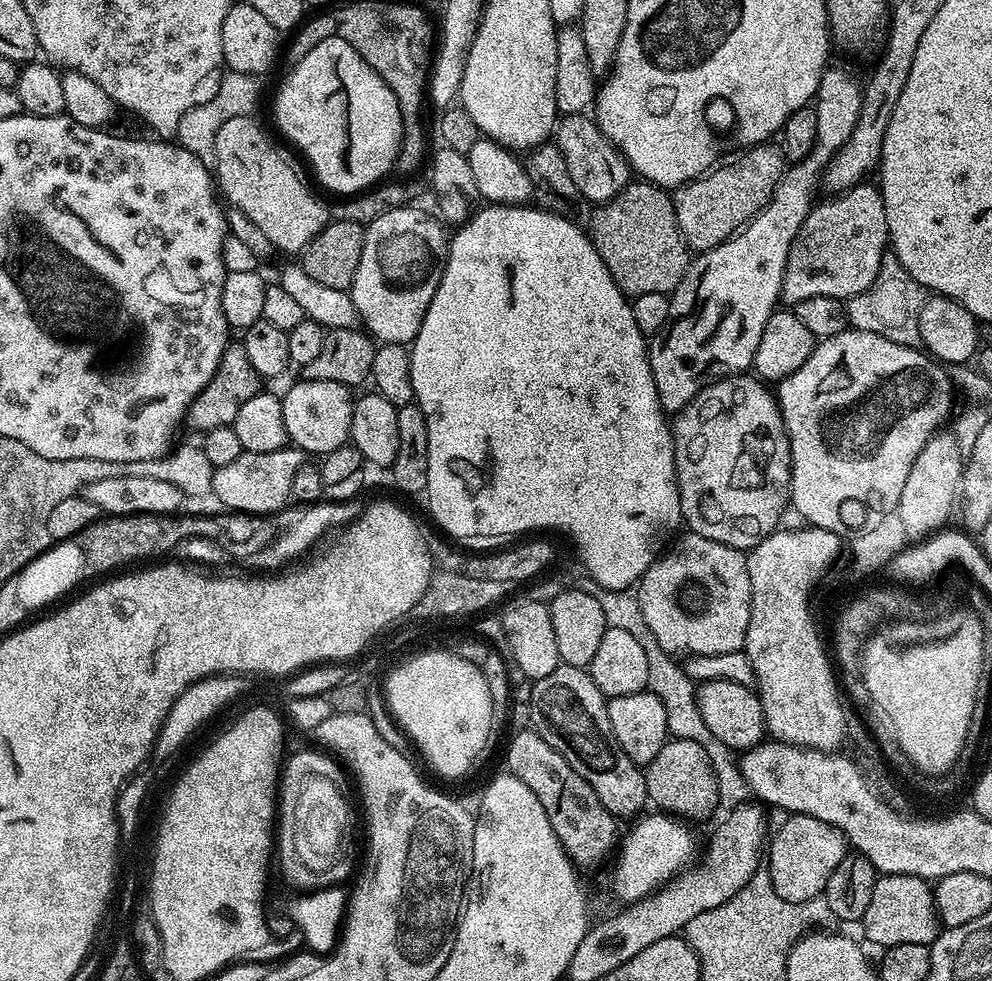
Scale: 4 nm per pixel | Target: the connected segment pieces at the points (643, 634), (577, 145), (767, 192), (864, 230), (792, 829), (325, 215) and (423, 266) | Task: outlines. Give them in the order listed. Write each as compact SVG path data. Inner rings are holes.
M591 578L579 581L578 586L586 594L598 598L598 603L602 606L602 614L606 614L609 628L626 630L642 646L642 651L646 654L647 691L654 693L658 702L662 702L662 706L666 710L669 733L678 740L698 742L698 746L702 746L702 750L706 750L706 758L710 758L716 771L718 798L720 799L719 811L727 814L739 808L740 805L749 803L748 783L746 778L742 778L742 772L734 757L733 749L718 742L718 738L714 738L714 734L710 734L706 722L702 722L702 714L698 714L698 702L696 701L697 685L686 675L679 663L675 664L672 661L675 659L669 652L662 650L662 646L658 646L658 638L654 638L654 634L650 634L650 626L646 626L646 618L642 618L639 595L632 590L615 592L602 587Z
M564 114L556 121L554 143L574 178L574 186L581 197L603 202L614 197L630 183L627 160L616 151L612 143L600 133L595 119L588 114Z
M765 142L747 149L748 152L737 164L728 164L725 168L716 166L703 176L697 176L689 180L687 184L681 184L679 188L671 193L672 205L676 221L680 227L680 235L689 249L700 251L700 254L707 254L711 248L716 248L722 242L726 242L735 236L748 221L753 220L758 213L768 204L768 200L774 194L778 182L786 171L786 157L775 143Z
M861 182L846 192L833 195L825 204L817 203L808 217L802 222L798 234L788 254L784 277L780 286L780 300L785 305L794 306L806 298L829 296L845 302L862 294L874 282L880 269L882 258L889 247L888 227L886 226L886 206L875 183Z
M792 814L788 821L776 832L776 837L771 837L766 848L766 868L768 864L768 876L772 879L772 888L775 899L785 900L791 904L807 904L823 893L824 887L830 882L830 874L838 870L838 862L846 859L846 853L850 845L846 837L836 828L835 824L827 824L813 816L801 816Z
M252 116L230 118L230 122L226 122L222 130L218 130L215 179L225 180L224 188L222 184L223 199L228 199L233 209L250 218L250 221L266 234L276 250L303 253L305 246L324 229L325 224L329 223L329 209L326 204L324 208L323 202L308 189L308 184L296 165L297 153L291 147L283 148L278 141L271 140L254 121Z
M405 206L398 210L390 210L386 214L382 214L378 218L374 218L364 229L364 241L362 242L362 256L358 258L358 270L354 274L354 282L352 283L350 293L354 306L356 307L359 319L362 321L363 327L367 329L369 333L377 341L385 344L403 344L405 346L411 345L415 340L418 330L422 326L422 318L426 314L426 310L430 306L430 302L434 298L434 294L438 290L440 285L440 279L444 273L444 264L448 261L448 246L450 243L449 237L444 237L444 231L446 231L445 225L441 223L435 215L427 216L422 209L416 208L420 206Z

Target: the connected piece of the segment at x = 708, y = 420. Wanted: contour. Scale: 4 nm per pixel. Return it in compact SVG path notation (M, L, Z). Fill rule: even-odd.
M728 374L725 380L716 380L713 384L705 383L700 391L689 400L688 404L675 413L671 421L672 441L676 451L676 485L680 491L680 514L685 525L689 524L691 531L702 538L710 538L714 542L722 542L731 548L751 550L761 544L771 532L781 527L780 515L790 504L790 489L792 487L792 451L788 441L788 432L784 429L784 419L775 395L768 393L769 385L752 374Z

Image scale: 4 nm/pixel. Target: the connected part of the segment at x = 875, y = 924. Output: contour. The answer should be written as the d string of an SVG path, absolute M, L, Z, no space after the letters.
M884 874L870 888L870 902L862 921L864 936L880 950L903 944L926 944L940 935L942 925L936 914L934 888L925 877Z

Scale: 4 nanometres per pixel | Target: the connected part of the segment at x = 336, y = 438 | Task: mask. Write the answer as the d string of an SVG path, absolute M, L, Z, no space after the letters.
M306 379L299 383L282 396L282 418L286 422L288 438L301 452L313 452L316 458L323 458L349 443L354 396L348 393L351 391L347 384Z

